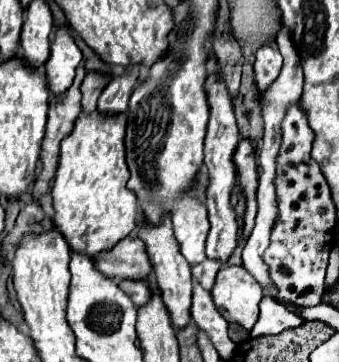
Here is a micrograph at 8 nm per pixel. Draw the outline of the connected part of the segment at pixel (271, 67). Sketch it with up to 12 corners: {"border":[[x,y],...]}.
{"border":[[275,45],[255,55],[255,83],[261,93],[281,71],[281,53]]}

